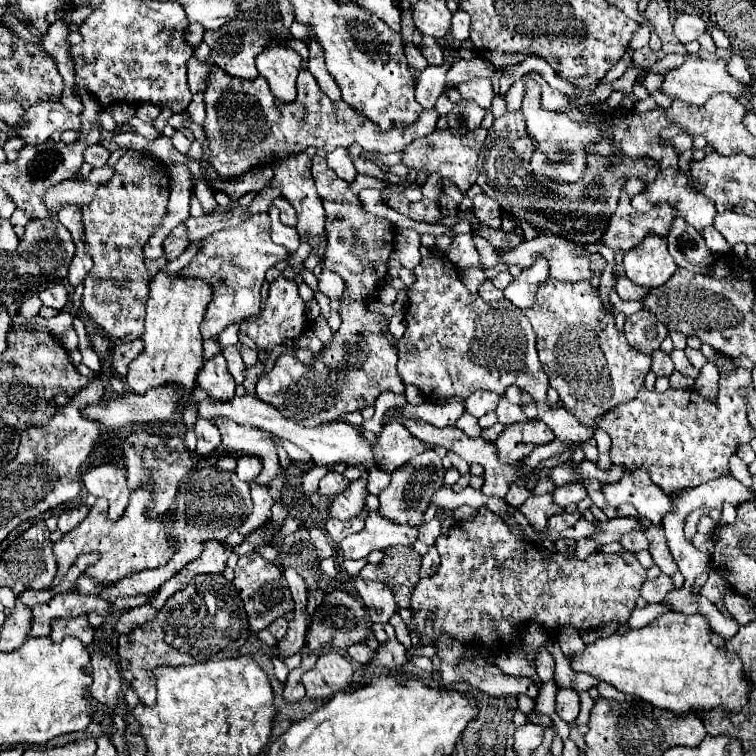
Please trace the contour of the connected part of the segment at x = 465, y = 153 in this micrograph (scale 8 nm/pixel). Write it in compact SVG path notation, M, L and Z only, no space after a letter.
M445 128L445 130L435 130L423 138L415 138L411 144L407 144L403 148L403 158L401 164L407 166L409 170L425 172L425 176L433 176L437 174L441 180L449 180L451 184L457 186L457 190L461 194L465 194L477 180L479 172L477 172L477 156L479 150L483 146L483 140L487 136L485 128L477 128L477 130L469 130L463 134L455 134L453 130Z

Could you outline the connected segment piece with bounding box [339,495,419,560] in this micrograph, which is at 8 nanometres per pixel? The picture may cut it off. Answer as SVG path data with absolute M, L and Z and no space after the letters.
M378 496L366 498L368 510L365 528L357 534L351 534L339 544L343 558L367 558L373 550L387 550L391 546L413 546L419 538L419 528L409 524L395 524L383 516L379 516Z

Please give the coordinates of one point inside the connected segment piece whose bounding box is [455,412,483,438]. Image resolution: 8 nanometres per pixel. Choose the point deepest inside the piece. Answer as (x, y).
(467, 423)

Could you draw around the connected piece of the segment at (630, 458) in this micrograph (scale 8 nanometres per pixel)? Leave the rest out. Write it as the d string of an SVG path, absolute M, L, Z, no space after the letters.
M737 368L721 374L715 402L695 390L669 388L659 394L657 390L643 388L637 398L607 412L607 416L599 420L599 428L605 430L613 442L611 462L645 470L669 496L727 474L729 458L737 446L755 438L755 428L747 418L745 396L739 390L747 386L751 386L751 370Z

